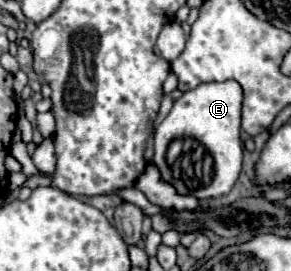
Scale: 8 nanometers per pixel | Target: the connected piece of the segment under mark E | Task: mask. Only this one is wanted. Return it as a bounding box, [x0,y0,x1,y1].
[153,81,243,199]

